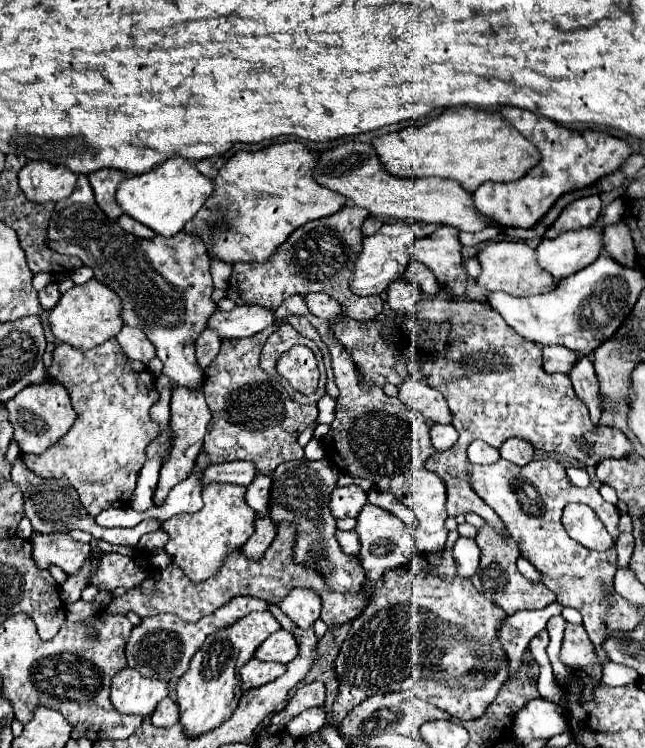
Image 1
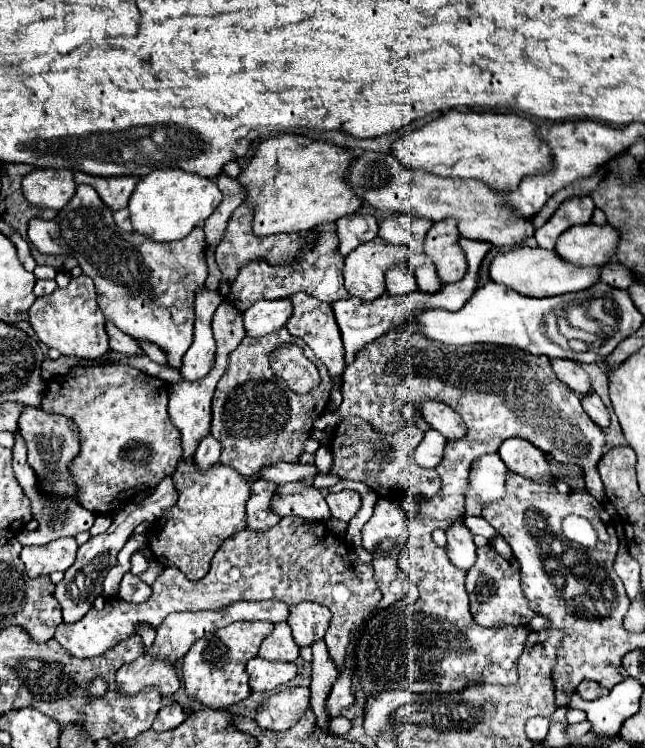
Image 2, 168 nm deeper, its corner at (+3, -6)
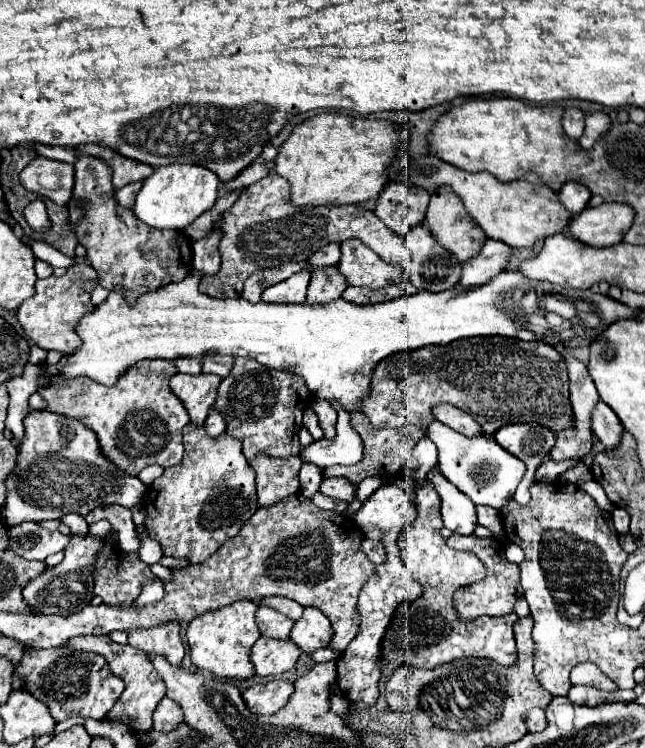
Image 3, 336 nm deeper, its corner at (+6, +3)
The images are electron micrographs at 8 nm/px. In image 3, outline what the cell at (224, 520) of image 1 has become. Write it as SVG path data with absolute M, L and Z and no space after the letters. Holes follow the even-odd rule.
M187 424L183 428L183 446L185 446L185 456L181 464L165 468L163 476L149 486L145 502L149 514L145 518L145 528L149 532L149 538L161 544L165 556L185 558L189 564L201 564L203 560L213 556L213 552L217 552L217 548L225 540L233 538L241 530L241 526L255 514L257 510L255 472L241 454L241 442L227 434L219 438L209 438L203 428Z

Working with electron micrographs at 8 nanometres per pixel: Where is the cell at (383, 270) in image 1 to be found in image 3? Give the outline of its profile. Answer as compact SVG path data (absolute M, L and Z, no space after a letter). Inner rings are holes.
M345 240L341 244L341 254L339 270L349 286L367 286L377 290L401 282L403 272L397 272L395 266L383 262L361 240Z

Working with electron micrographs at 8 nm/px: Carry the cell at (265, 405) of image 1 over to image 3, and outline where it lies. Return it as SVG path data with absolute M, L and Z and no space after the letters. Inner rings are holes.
M233 358L233 370L227 378L221 380L217 390L215 406L227 422L227 434L241 440L243 456L247 462L257 458L259 454L289 458L297 456L299 442L297 434L301 430L301 416L315 396L305 388L305 380L293 372L265 368L255 360Z

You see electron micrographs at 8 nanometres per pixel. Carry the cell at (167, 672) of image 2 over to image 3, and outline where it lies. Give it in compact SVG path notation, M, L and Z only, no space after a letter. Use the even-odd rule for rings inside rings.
M169 622L159 628L133 630L133 632L129 632L129 644L145 654L149 654L149 652L161 654L173 666L181 664L183 654L185 654L183 642L179 638L179 624L177 622Z

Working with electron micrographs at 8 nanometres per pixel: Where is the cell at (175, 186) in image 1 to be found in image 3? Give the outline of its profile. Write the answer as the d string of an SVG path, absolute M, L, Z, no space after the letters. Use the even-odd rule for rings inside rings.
M169 164L153 170L151 176L143 180L143 186L135 198L133 212L135 216L149 224L151 228L169 228L183 230L203 212L211 210L219 196L219 178L197 164Z

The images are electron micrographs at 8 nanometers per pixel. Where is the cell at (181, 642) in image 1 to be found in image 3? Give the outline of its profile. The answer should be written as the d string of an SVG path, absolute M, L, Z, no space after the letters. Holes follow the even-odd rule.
M267 596L267 598L261 598L259 604L265 604L269 608L275 608L277 612L289 616L291 620L299 620L301 614L303 614L303 606L297 604L295 600L285 598L285 596Z

